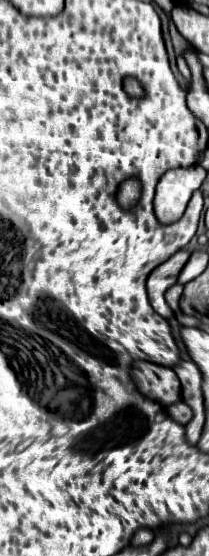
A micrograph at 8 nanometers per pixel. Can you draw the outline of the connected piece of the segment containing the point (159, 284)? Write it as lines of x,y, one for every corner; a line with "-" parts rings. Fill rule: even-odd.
178,250
172,258
168,258
168,262
164,262
164,266
158,266
148,276
148,298
152,302
152,308
164,318
172,316
172,310
164,300
164,292
178,282
178,274
188,262
188,258
190,258
188,250

